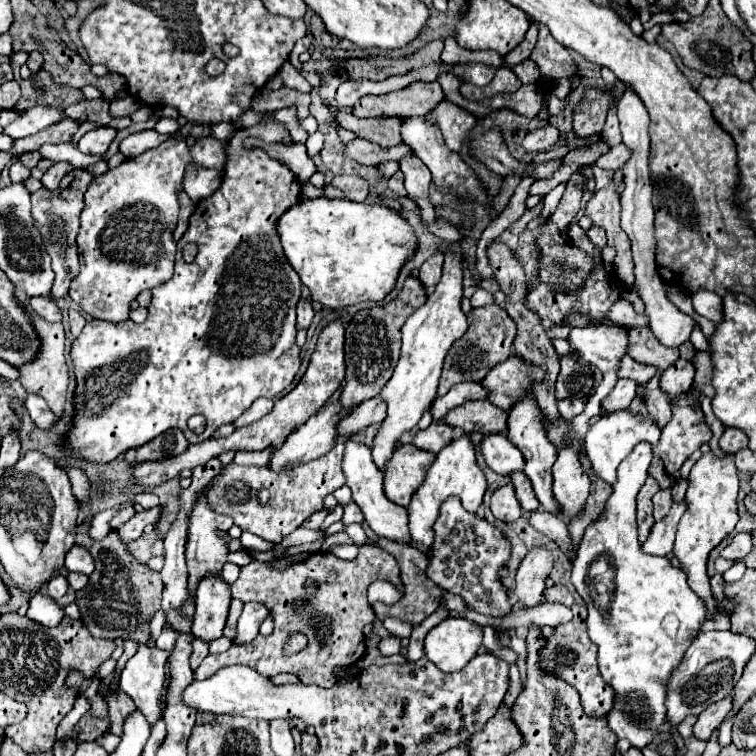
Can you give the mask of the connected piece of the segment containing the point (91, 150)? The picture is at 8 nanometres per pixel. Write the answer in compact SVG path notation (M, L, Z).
M97 128L97 130L91 130L87 132L79 142L77 142L77 148L83 152L83 154L105 154L109 144L113 142L115 138L115 130L113 128Z

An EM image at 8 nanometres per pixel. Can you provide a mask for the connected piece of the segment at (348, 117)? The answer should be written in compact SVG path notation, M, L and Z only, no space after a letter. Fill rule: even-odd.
M339 110L339 122L347 130L353 130L359 138L373 140L383 148L403 144L401 138L401 120L399 118L357 118L347 110Z

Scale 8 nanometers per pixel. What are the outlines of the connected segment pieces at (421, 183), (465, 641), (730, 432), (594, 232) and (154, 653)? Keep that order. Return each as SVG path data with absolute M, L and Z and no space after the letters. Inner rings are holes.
M415 152L399 160L399 166L401 172L405 174L405 190L409 198L413 198L419 204L423 220L431 224L435 220L435 208L429 202L429 184L431 184L429 168L425 168L425 164L421 162L419 156L415 156Z
M447 618L425 638L425 656L443 672L461 670L479 650L483 630L465 618Z
M725 428L721 440L719 440L719 448L725 454L737 454L739 450L747 448L747 436L745 432L741 432L739 428Z
M591 228L591 230L587 232L587 238L593 242L593 246L595 246L599 252L605 248L605 232L603 232L601 228Z
M139 646L137 654L127 660L119 686L125 694L131 696L137 708L145 712L145 718L153 726L161 712L157 708L157 696L161 696L161 688L167 680L167 658L169 652L149 646Z

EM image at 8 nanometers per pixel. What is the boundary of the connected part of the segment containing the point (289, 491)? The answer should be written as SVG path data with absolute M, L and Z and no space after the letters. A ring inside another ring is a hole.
M337 444L327 456L311 460L297 472L271 472L269 468L237 464L223 466L221 474L215 476L209 488L209 502L217 512L229 514L241 530L253 532L267 542L279 544L285 536L289 536L295 528L299 528L305 520L309 520L315 512L323 508L325 496L345 484L345 476L341 470L341 454L343 444ZM259 488L271 490L271 498L267 504L259 504Z

